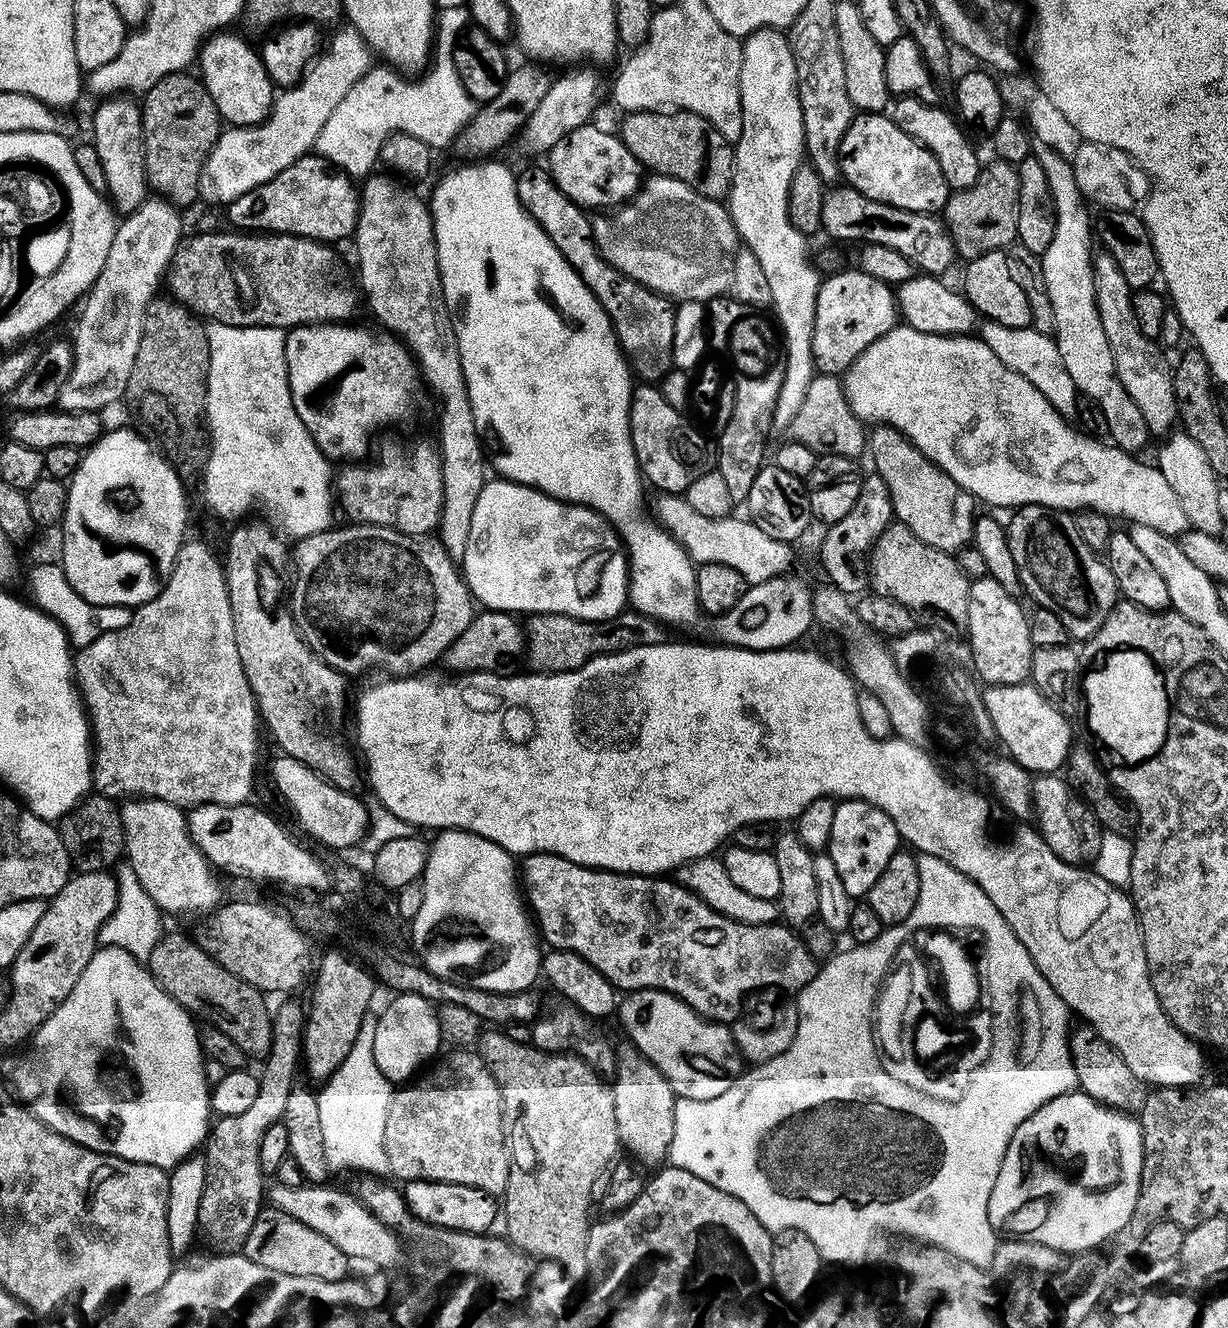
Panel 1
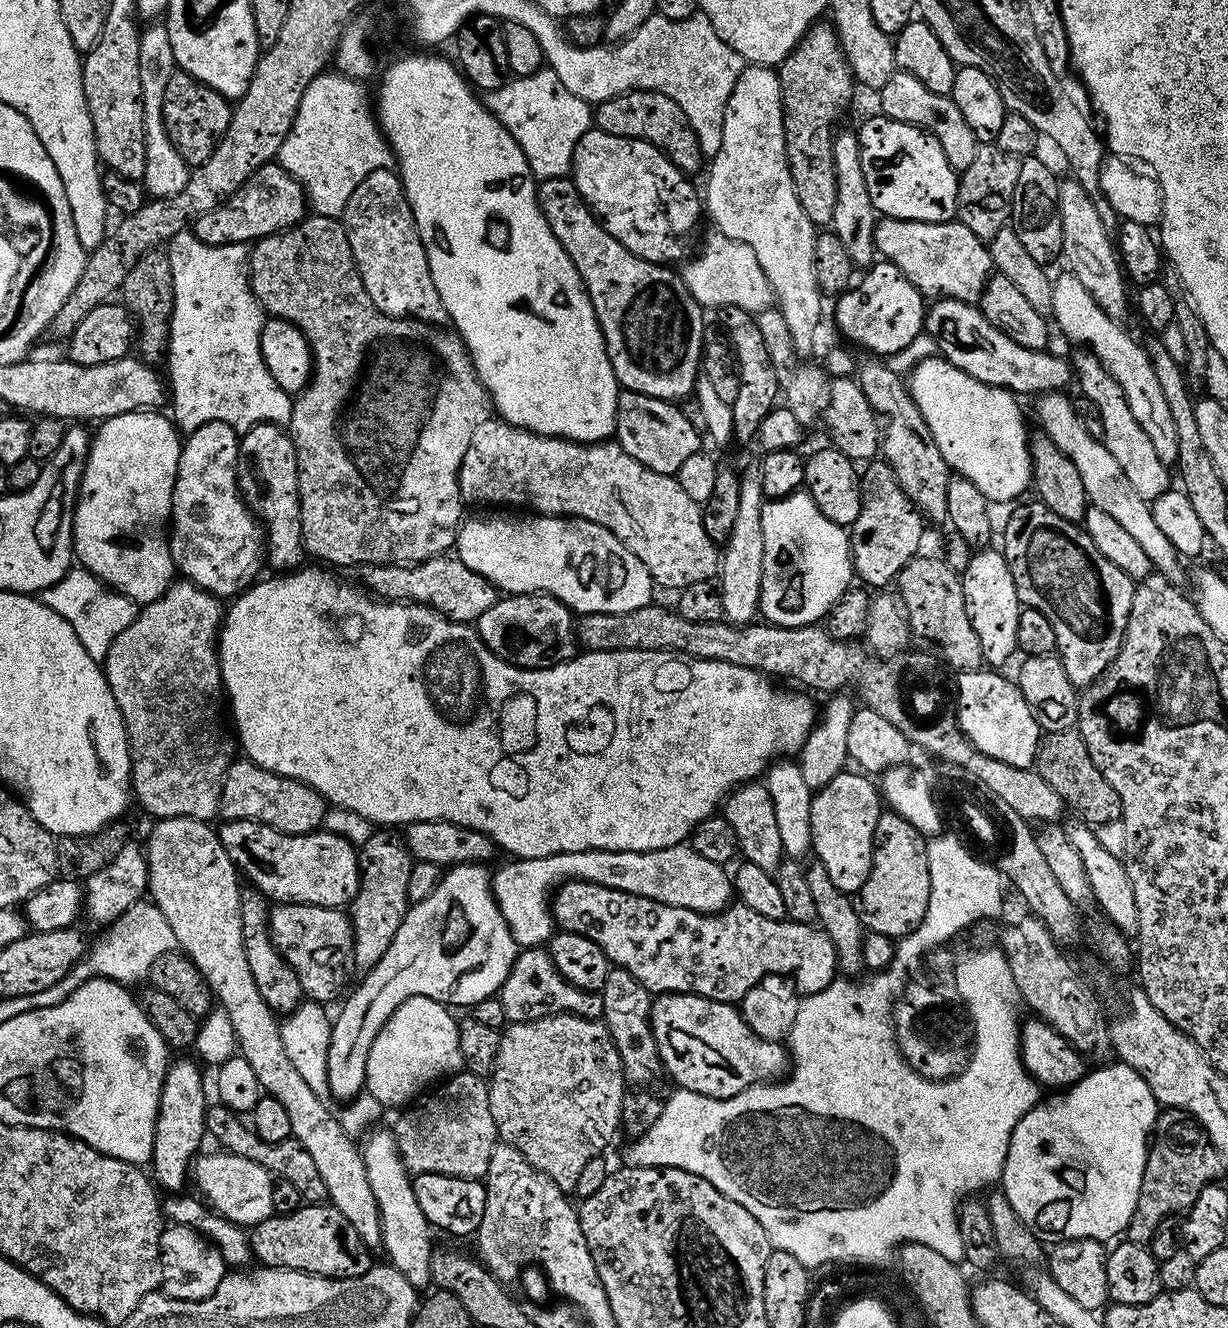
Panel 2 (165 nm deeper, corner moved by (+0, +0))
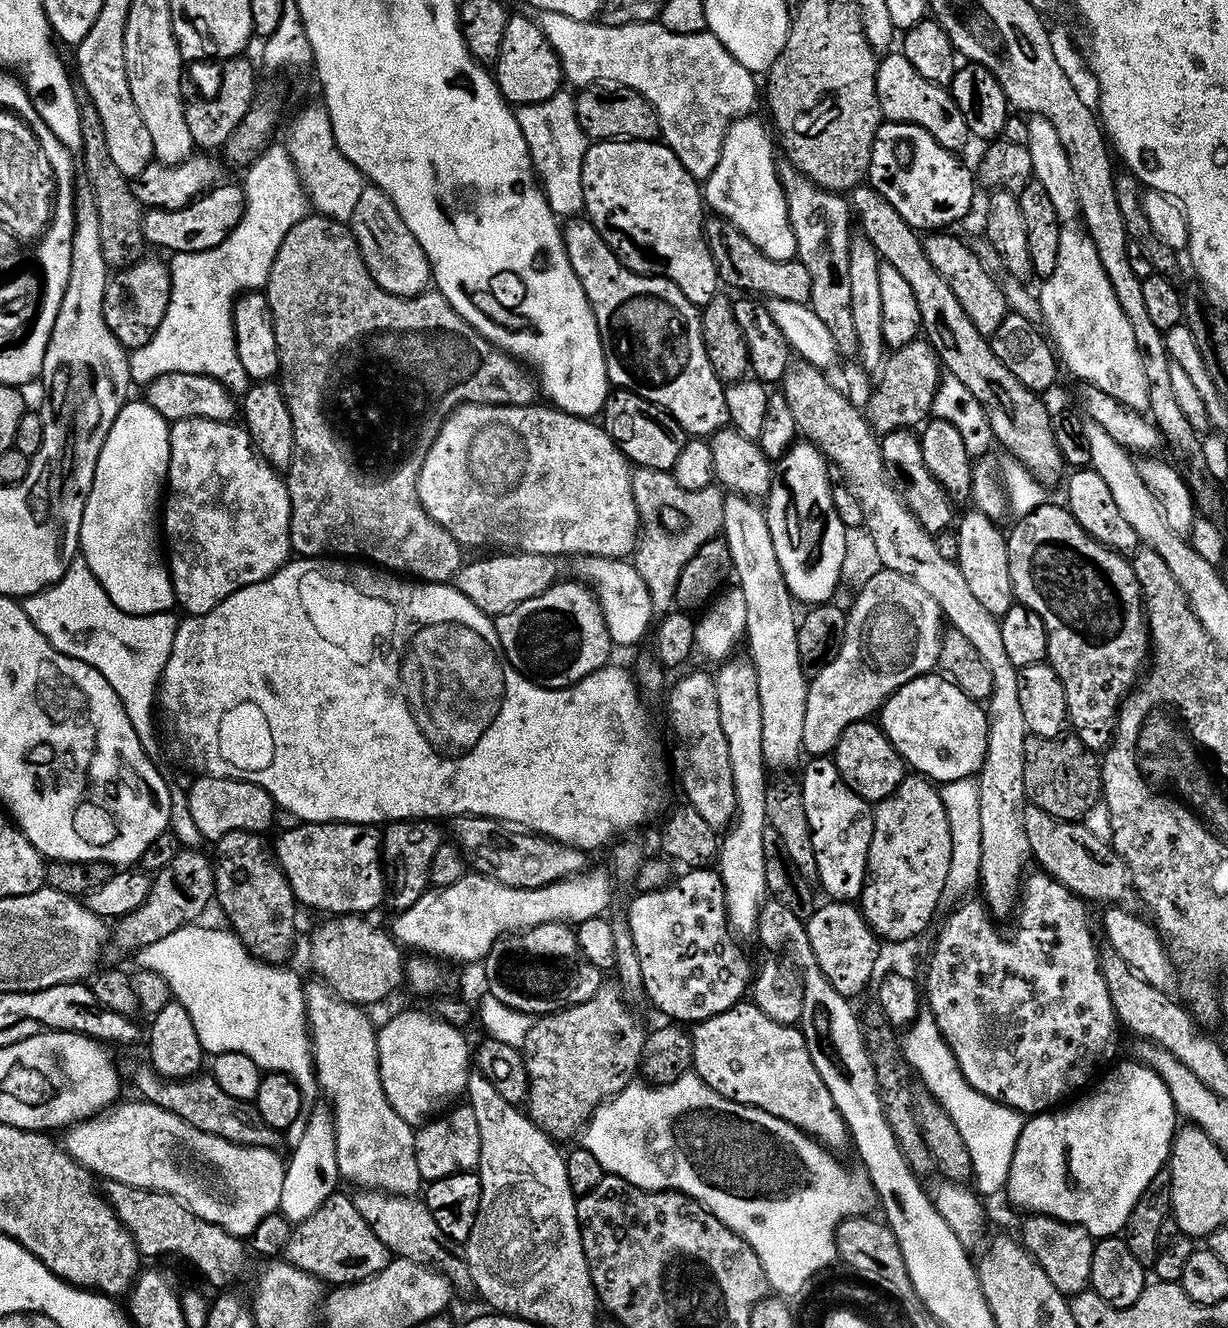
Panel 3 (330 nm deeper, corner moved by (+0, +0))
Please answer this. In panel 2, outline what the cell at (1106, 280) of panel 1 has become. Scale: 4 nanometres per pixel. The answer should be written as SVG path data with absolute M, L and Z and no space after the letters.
M1071 178L1061 179L1056 192L1058 198L1058 214L1062 224L1062 256L1073 276L1086 286L1090 298L1106 310L1112 320L1123 321L1124 315L1130 312L1130 292L1124 289L1126 277L1120 266L1120 258L1110 237L1109 229L1098 218L1093 193L1087 192L1079 182Z

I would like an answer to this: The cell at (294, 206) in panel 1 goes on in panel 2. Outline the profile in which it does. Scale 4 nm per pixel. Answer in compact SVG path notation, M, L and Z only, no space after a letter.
M273 162L263 164L230 199L210 210L210 214L202 214L195 222L194 231L204 244L248 244L294 228L305 216L306 189L279 163Z

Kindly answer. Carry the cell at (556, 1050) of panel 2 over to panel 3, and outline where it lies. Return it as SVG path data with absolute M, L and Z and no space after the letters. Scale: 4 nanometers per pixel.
M604 982L586 1002L533 1019L522 1045L522 1055L528 1071L526 1111L539 1128L549 1134L572 1132L576 1127L577 1131L599 1104L633 1083L643 1052L646 1028L640 1025L639 1018L631 1010L630 1004L621 995L620 984Z

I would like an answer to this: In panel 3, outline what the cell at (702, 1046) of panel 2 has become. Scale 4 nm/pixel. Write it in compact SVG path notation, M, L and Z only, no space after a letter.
M741 1002L722 1014L699 1020L691 1025L690 1033L693 1044L691 1067L695 1075L700 1076L706 1086L710 1086L710 1090L722 1094L722 1098L761 1108L766 1110L766 1114L774 1114L790 1122L829 1150L837 1150L844 1143L849 1143L849 1130L844 1124L841 1109L836 1106L821 1074L815 1069L806 1038L799 1027L774 1022L774 1018L766 1018L766 1014L762 1014L756 1004Z

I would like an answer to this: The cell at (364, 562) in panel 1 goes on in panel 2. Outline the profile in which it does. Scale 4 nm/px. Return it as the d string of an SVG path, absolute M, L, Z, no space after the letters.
M445 554L424 560L421 564L373 564L363 569L364 576L368 579L367 587L376 588L375 595L385 602L411 602L413 604L424 604L432 608L439 615L447 616L449 620L457 622L474 622L490 606L494 606L498 599L498 589L482 574L475 573L460 560L456 554Z

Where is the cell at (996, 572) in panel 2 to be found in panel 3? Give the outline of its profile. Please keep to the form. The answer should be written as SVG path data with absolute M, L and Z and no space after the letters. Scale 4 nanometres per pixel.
M969 510L960 520L960 528L955 529L958 538L956 563L959 564L962 570L962 578L966 578L974 598L978 598L978 602L982 602L982 606L986 606L986 610L990 610L990 614L994 614L997 618L1004 616L1006 610L1010 610L1010 606L1014 602L1012 583L1010 582L1010 562L1008 561L1008 537L1005 529L1002 530L999 527L1001 525L997 521L988 518L986 514Z

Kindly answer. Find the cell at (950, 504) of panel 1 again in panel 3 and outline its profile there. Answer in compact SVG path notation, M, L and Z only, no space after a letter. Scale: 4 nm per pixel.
M781 163L776 169L782 190L786 194L787 214L794 230L797 259L806 266L811 276L809 306L834 337L841 357L858 354L857 334L850 307L850 254L852 211L849 201L841 193L819 188L806 174L792 164Z

